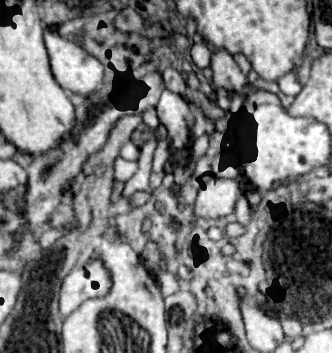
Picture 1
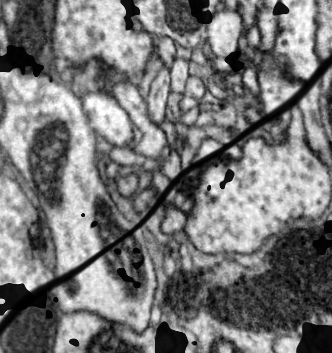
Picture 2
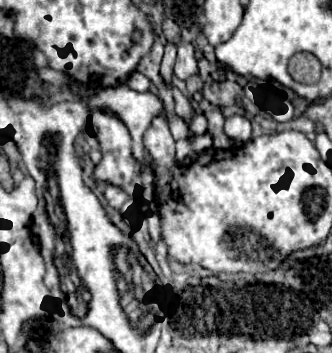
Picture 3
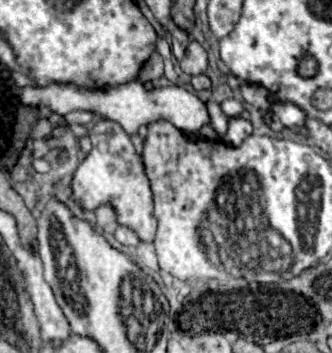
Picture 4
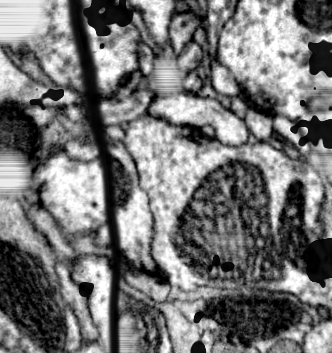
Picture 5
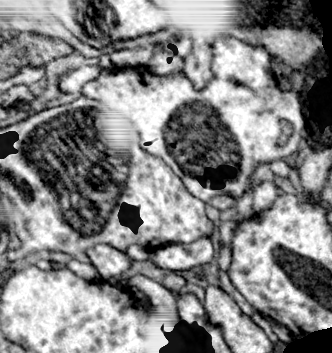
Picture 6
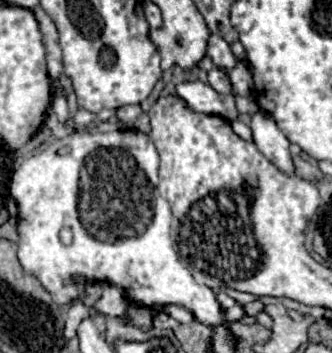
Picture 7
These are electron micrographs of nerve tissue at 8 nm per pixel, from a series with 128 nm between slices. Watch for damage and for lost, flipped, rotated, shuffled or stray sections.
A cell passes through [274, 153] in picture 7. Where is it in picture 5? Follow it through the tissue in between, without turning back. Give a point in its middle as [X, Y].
[188, 111]

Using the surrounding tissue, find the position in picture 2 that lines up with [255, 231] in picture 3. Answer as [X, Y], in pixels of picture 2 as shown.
[249, 222]

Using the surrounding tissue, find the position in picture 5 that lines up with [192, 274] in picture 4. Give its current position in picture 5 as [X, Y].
[182, 276]

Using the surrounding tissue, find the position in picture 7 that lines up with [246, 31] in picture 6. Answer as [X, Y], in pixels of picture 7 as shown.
[27, 268]

